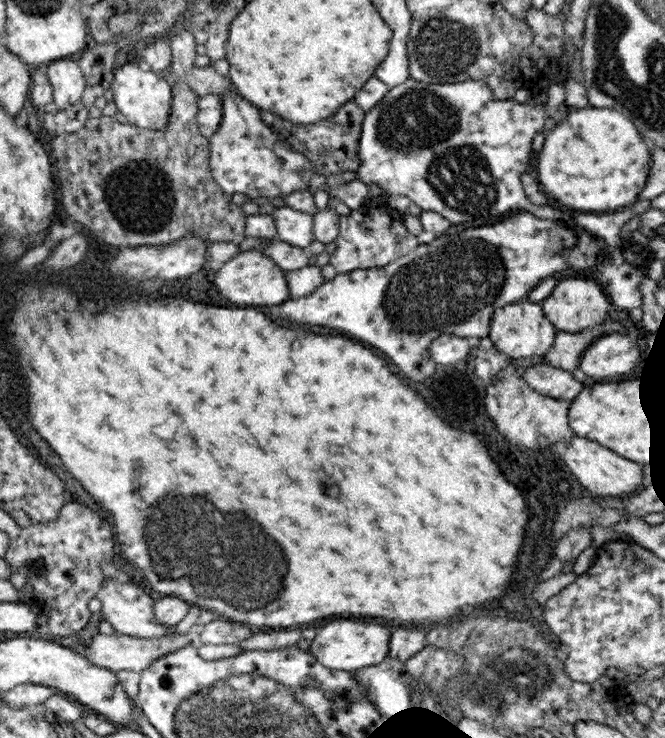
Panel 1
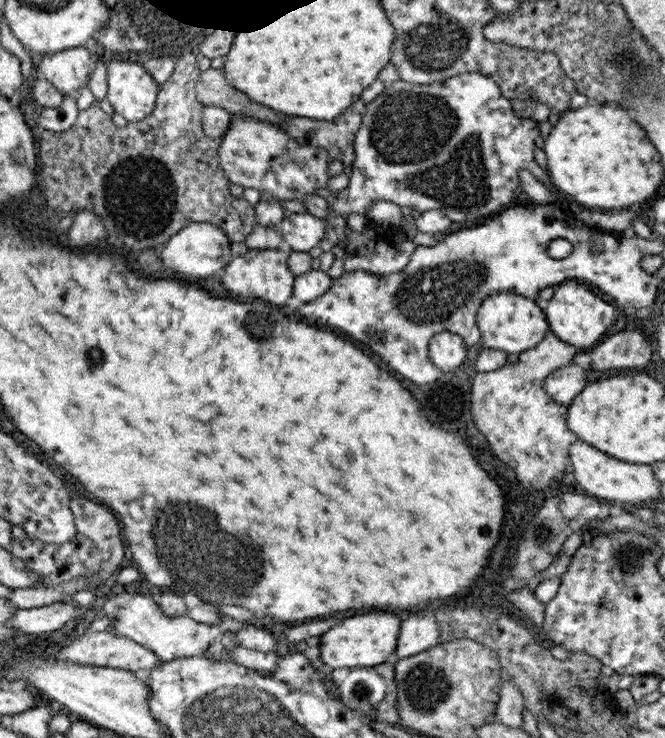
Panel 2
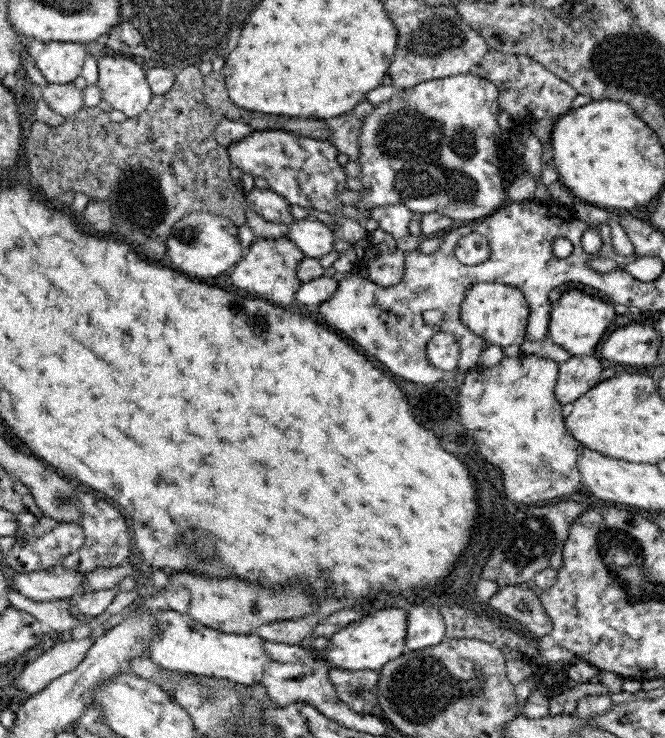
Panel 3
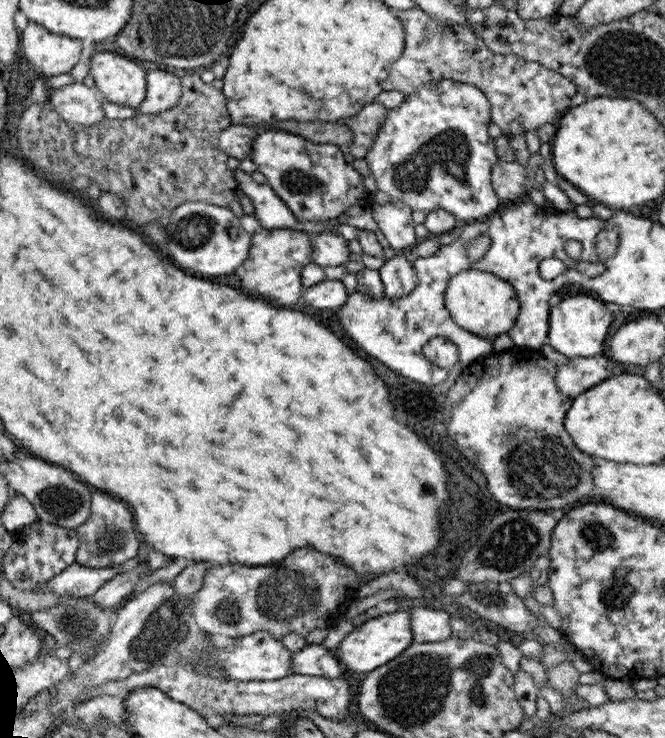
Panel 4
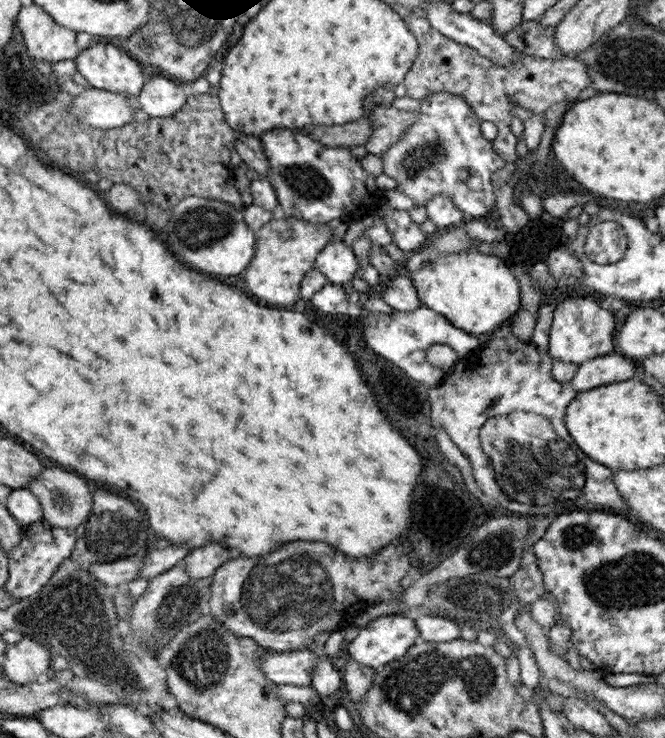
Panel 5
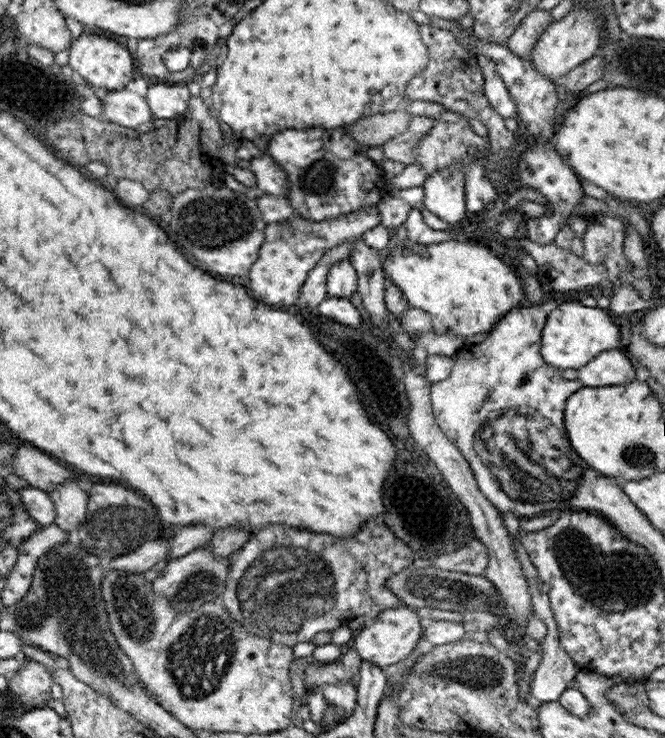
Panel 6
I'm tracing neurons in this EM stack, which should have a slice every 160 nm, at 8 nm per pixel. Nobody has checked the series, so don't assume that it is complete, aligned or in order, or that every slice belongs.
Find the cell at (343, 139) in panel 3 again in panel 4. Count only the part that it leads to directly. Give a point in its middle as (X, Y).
(365, 126)

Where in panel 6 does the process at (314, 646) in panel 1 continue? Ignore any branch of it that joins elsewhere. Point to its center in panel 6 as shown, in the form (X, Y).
(388, 638)

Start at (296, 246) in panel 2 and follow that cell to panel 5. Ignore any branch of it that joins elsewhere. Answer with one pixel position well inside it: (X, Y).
(337, 262)

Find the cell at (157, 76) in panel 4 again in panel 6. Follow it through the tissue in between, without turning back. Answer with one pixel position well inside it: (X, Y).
(167, 102)

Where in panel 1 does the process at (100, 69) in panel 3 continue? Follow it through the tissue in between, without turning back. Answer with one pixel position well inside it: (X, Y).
(144, 99)

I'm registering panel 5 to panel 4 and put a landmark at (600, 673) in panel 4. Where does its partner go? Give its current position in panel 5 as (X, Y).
(600, 673)

